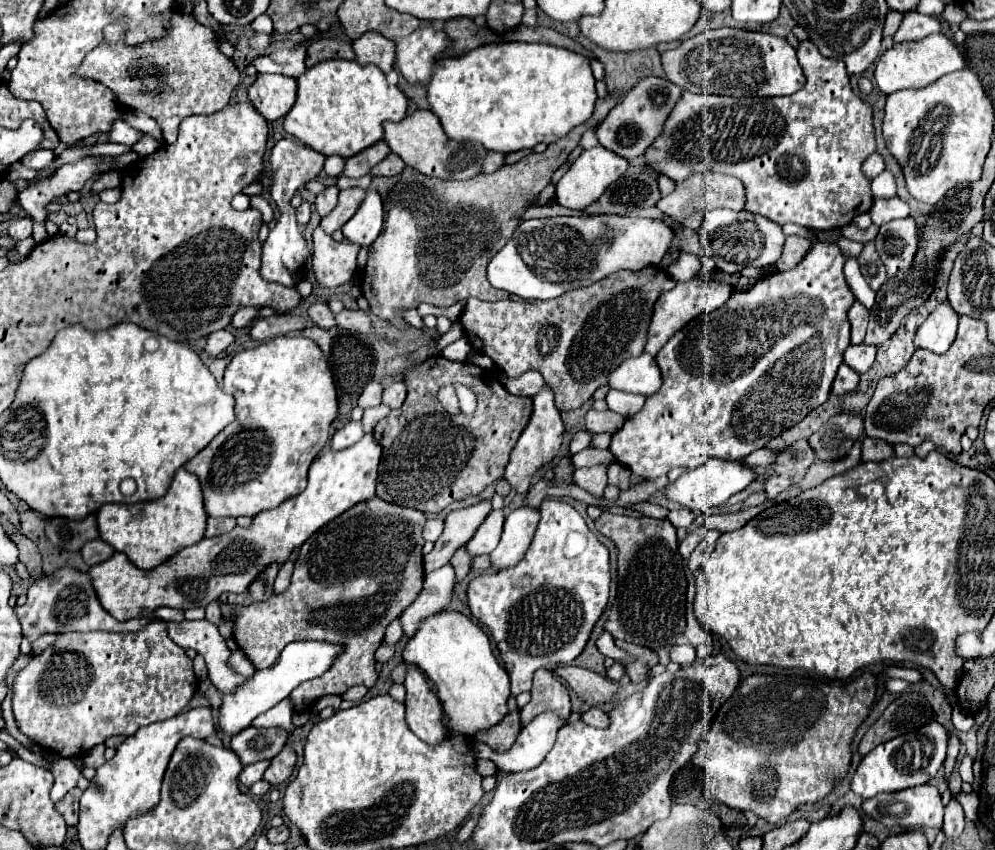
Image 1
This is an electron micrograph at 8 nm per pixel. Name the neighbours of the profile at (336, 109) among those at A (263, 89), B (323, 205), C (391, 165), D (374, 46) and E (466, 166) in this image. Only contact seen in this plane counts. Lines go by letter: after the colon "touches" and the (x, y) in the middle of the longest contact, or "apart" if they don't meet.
A: touches (295, 100)
B: apart
C: apart
D: touches (371, 64)
E: touches (390, 121)

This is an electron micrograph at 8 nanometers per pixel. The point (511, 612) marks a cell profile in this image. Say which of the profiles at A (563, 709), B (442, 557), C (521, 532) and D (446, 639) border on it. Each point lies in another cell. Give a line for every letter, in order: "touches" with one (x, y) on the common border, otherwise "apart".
A: touches (534, 673)
B: apart
C: touches (526, 549)
D: touches (509, 679)

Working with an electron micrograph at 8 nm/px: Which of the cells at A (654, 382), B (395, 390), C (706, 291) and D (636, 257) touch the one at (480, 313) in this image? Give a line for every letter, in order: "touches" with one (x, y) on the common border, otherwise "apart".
A: touches (619, 364)
B: apart
C: touches (652, 313)
D: touches (592, 283)

